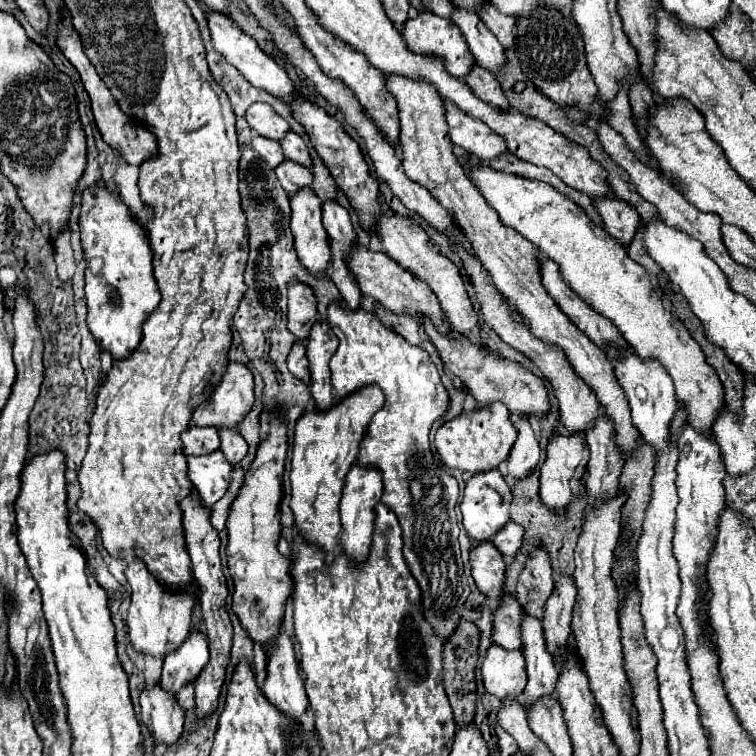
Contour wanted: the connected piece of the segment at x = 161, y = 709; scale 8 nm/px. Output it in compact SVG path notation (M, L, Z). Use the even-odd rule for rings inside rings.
M160 684L144 686L140 694L142 722L154 736L156 744L174 744L184 726L184 710L176 702L176 696L162 690Z

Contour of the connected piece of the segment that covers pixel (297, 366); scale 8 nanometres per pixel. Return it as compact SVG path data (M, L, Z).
M298 342L292 346L290 354L288 354L288 368L292 370L292 374L302 380L302 382L310 382L310 372L308 372L308 360L306 360L306 354L304 354L304 344Z

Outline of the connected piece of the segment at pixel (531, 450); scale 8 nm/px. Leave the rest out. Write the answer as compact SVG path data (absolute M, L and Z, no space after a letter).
M514 418L512 422L514 422L514 428L518 430L518 440L508 458L508 478L522 480L536 470L540 462L540 448L534 438L532 426L530 422L526 422L526 418Z

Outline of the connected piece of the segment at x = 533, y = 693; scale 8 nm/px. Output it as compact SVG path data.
M528 614L522 620L522 642L524 642L524 658L528 684L520 696L520 704L530 708L542 696L556 698L556 680L558 670L554 658L546 654L546 640L542 634L542 624Z

